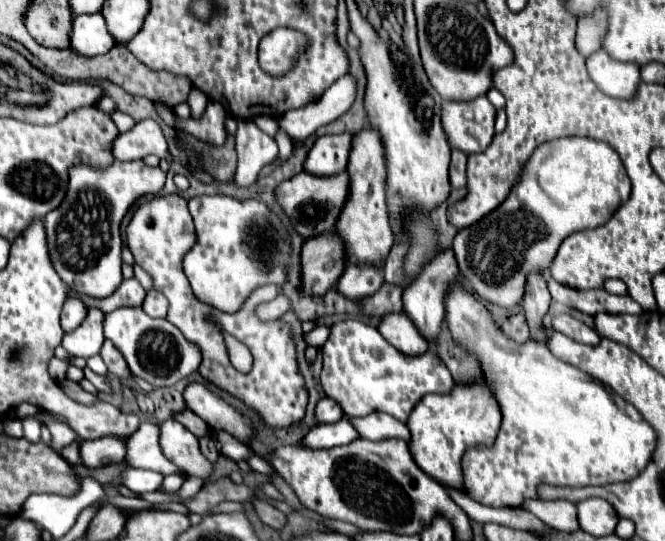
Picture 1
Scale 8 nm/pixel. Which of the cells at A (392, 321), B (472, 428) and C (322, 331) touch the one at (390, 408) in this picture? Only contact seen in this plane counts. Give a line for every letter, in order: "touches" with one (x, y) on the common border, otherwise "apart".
A: touches (397, 349)
B: touches (429, 394)
C: touches (327, 338)

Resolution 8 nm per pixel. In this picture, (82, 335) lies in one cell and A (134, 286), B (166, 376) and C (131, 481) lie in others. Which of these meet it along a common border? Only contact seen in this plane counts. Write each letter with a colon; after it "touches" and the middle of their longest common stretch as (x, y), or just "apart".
A: touches (98, 307)
B: touches (102, 326)
C: apart

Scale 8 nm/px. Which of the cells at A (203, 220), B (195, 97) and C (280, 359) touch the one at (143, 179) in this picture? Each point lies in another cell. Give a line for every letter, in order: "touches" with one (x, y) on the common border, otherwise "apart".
A: apart
B: apart
C: touches (151, 195)

